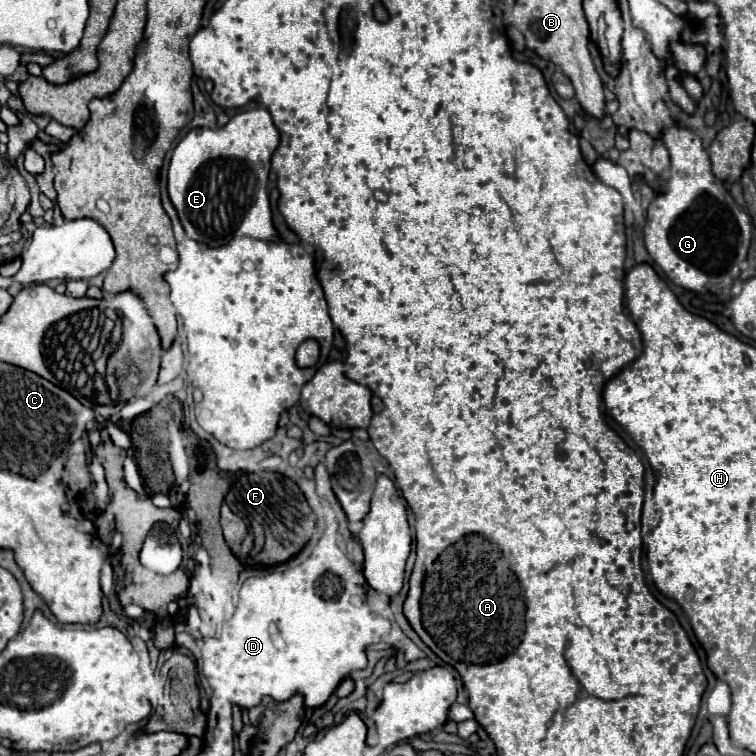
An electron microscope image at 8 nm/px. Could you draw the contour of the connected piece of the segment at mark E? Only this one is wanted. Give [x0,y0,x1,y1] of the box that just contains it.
[168,108,282,248]

